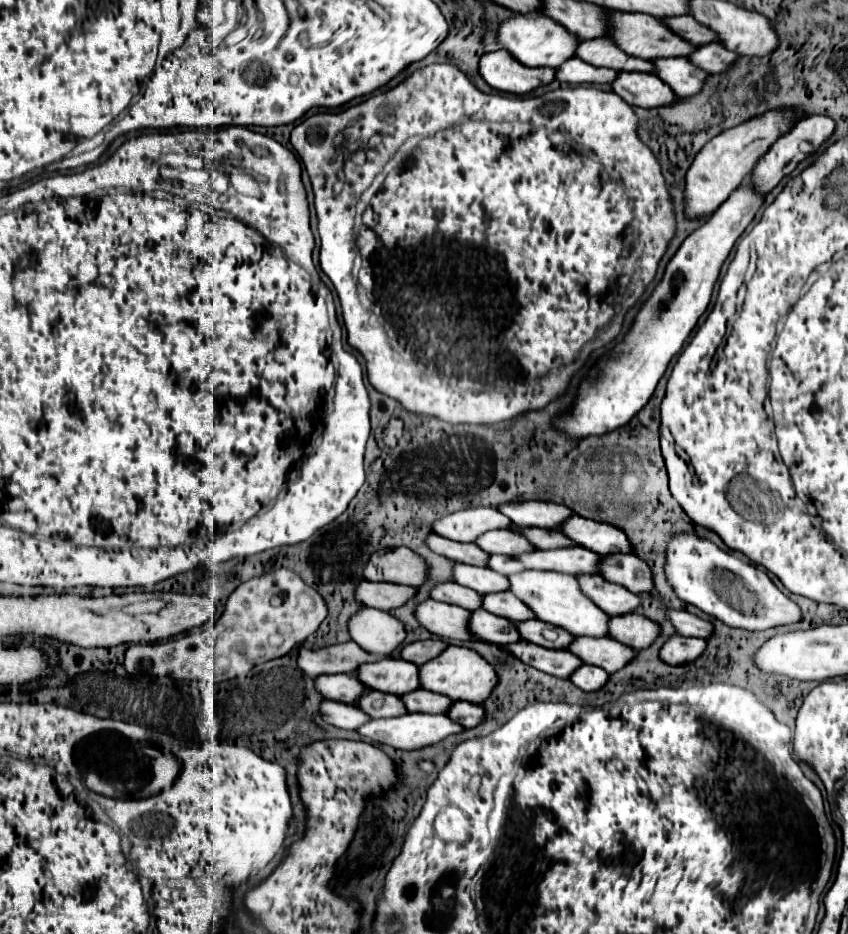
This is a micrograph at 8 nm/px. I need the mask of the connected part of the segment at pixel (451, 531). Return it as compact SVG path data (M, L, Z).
M468 507L436 519L432 523L432 531L452 541L472 543L482 533L492 529L504 529L508 525L510 519L492 507Z

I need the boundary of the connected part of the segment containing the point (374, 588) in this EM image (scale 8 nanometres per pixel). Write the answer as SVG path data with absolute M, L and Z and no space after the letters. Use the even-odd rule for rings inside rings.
M362 581L356 587L356 601L366 605L366 607L390 611L390 609L404 605L414 595L414 591L416 591L414 587L396 585L396 583Z

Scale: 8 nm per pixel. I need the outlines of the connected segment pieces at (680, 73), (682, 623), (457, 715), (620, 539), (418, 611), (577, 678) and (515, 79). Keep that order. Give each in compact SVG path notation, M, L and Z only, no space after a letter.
M668 57L668 59L650 59L654 65L654 73L680 97L694 95L700 91L706 71L694 67L684 57Z
M668 609L666 611L668 621L674 625L676 633L684 635L684 637L702 637L708 639L712 633L712 625L688 611L676 611L676 609Z
M454 701L446 713L452 721L460 723L462 727L470 729L476 727L482 719L484 719L484 709L482 705L476 703L468 703L468 701Z
M570 515L560 527L558 527L568 539L572 539L576 545L586 547L598 555L608 553L630 553L630 543L624 535L624 531L608 525L584 519L580 515Z
M426 599L414 607L414 617L422 627L426 627L430 633L438 637L448 637L458 641L474 639L468 633L468 625L466 625L470 611L466 611L464 607Z
M584 663L570 675L570 681L582 691L598 691L608 681L608 673L600 667L592 667Z
M504 49L482 55L480 75L490 87L514 95L530 93L532 89L554 81L554 69L528 69L526 65L520 65L520 61L516 61Z

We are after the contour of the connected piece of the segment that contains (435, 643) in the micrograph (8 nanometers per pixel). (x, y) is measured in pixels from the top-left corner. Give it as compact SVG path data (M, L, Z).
M430 639L430 641L414 641L414 643L408 643L402 647L400 651L400 657L404 661L410 661L414 665L424 665L426 661L434 659L436 655L440 655L440 651L444 651L446 643L440 641L440 639Z

